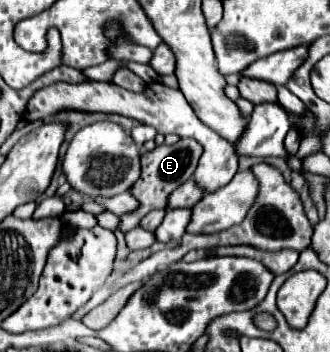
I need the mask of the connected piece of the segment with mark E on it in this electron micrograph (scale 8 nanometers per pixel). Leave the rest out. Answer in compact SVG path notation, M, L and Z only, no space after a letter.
M192 138L180 139L180 141L174 143L174 145L158 145L158 147L154 147L152 151L144 153L144 155L142 155L142 175L140 175L140 179L138 179L138 181L134 183L134 187L132 187L132 195L140 201L140 207L138 207L136 211L126 213L126 215L120 217L120 219L122 219L120 229L122 229L124 233L128 233L128 231L134 229L134 227L142 221L142 217L144 217L146 213L150 213L152 209L166 209L166 207L168 207L168 197L170 197L170 193L172 193L176 187L180 187L184 181L188 181L188 179L192 177L196 165L198 165L200 155L202 155L202 147Z

